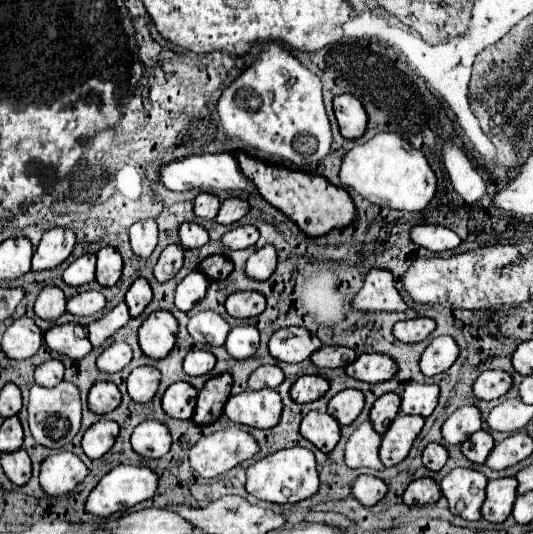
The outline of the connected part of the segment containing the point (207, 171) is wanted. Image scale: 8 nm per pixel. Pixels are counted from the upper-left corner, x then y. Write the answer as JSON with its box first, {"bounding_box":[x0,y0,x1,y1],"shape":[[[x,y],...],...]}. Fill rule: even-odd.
{"bounding_box":[159,153,259,195],"shape":[[[229,153],[191,155],[191,157],[185,157],[185,159],[173,161],[167,167],[161,169],[159,177],[161,177],[161,183],[171,191],[199,189],[199,191],[243,191],[247,195],[259,195],[257,187],[251,183],[251,179],[245,177],[245,173],[241,171],[237,159]]]}

